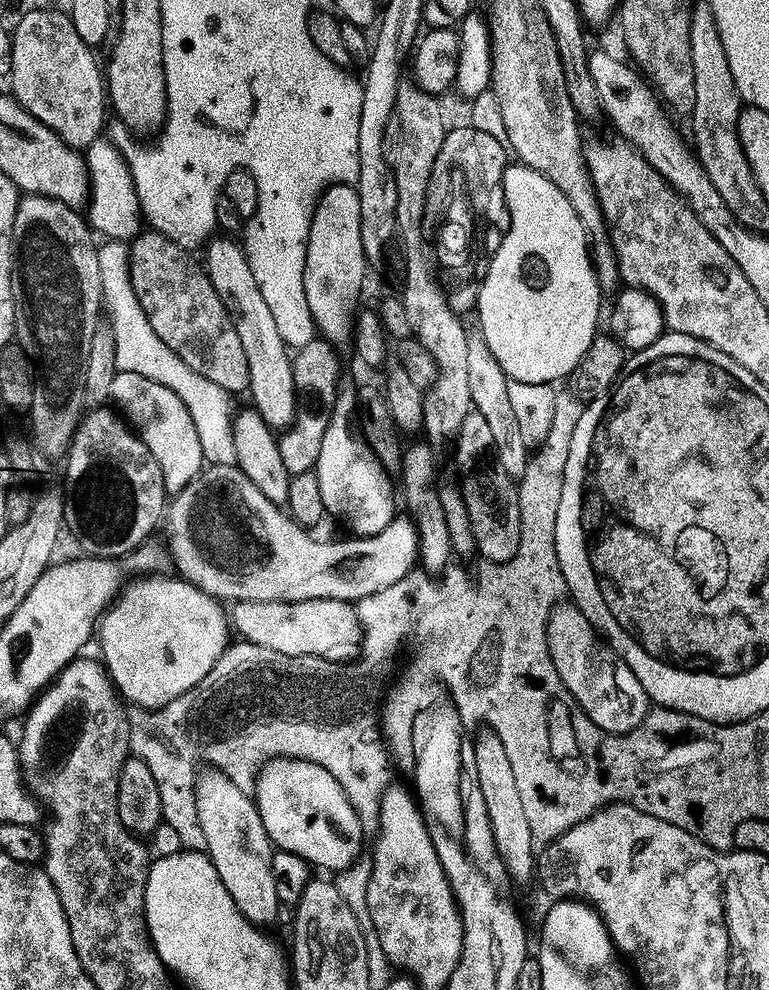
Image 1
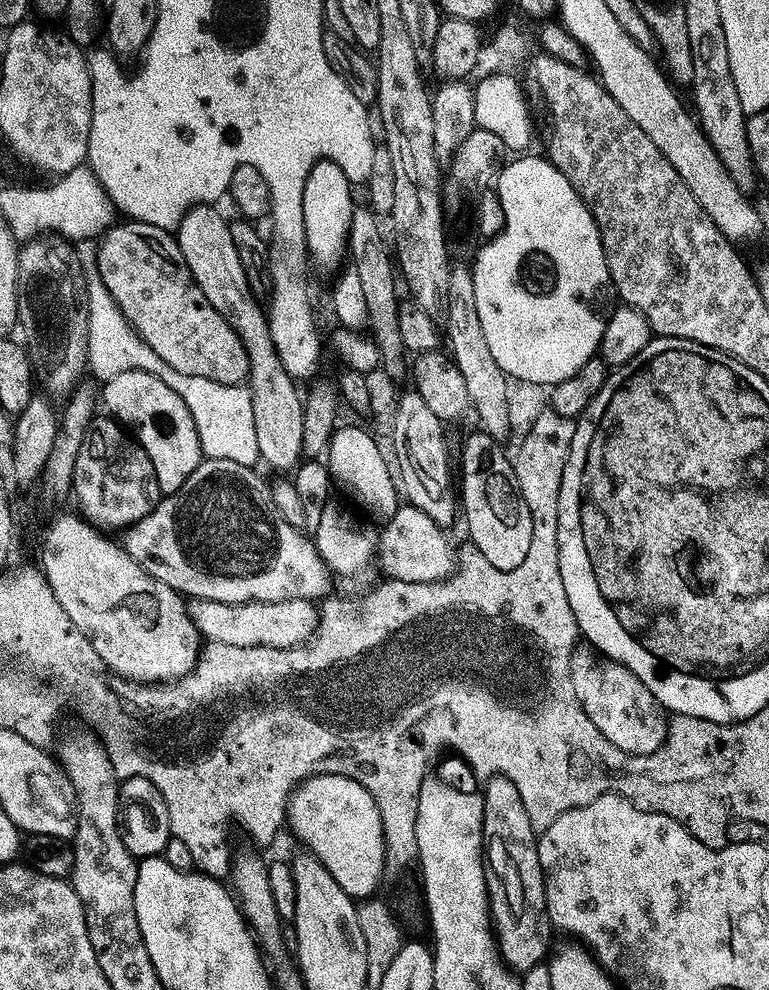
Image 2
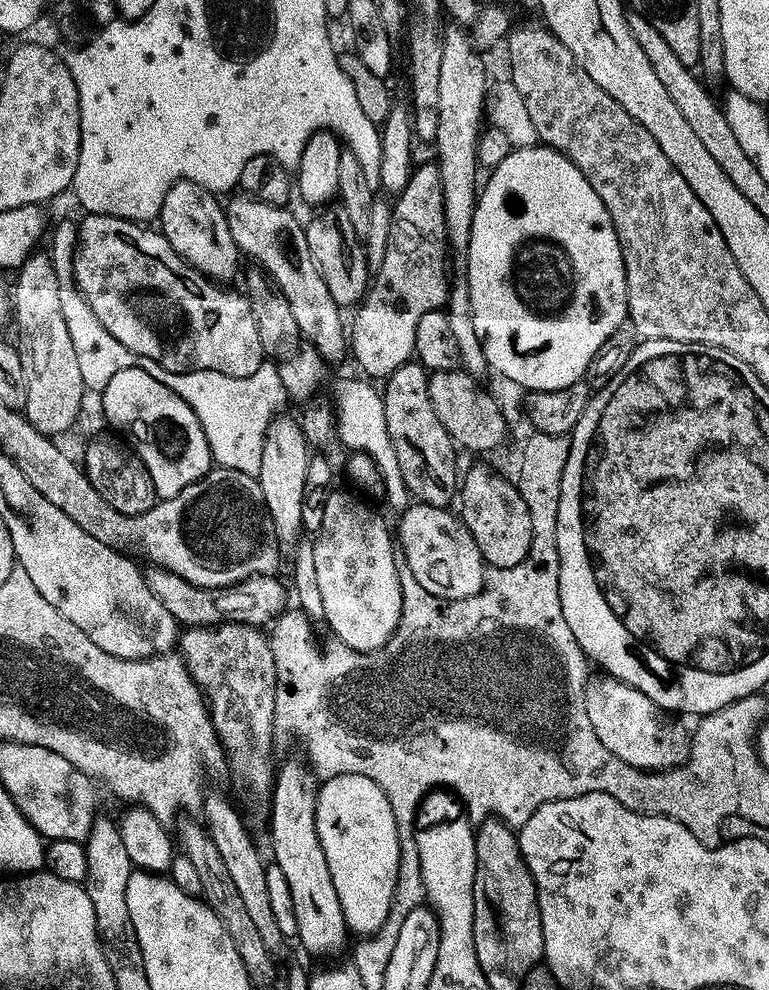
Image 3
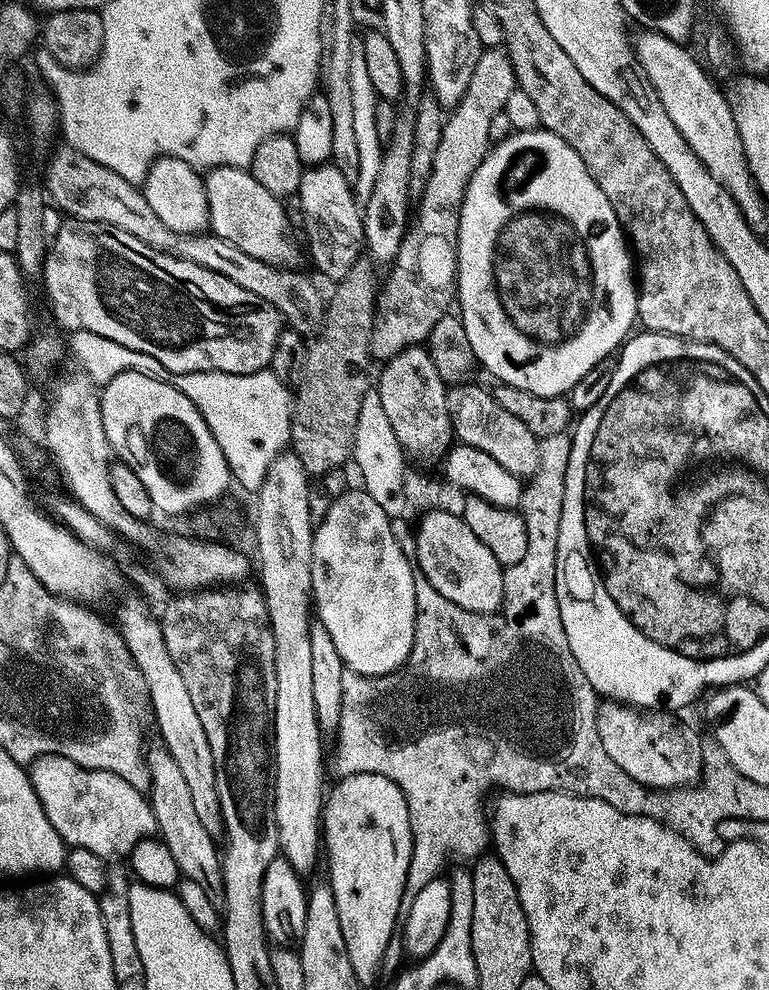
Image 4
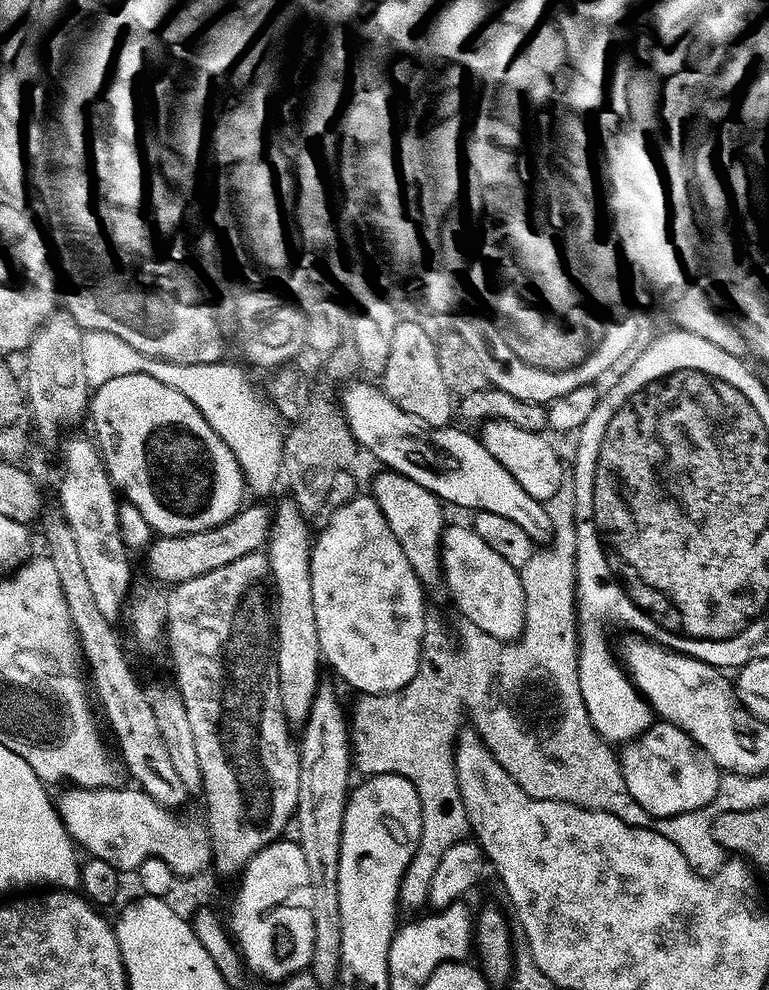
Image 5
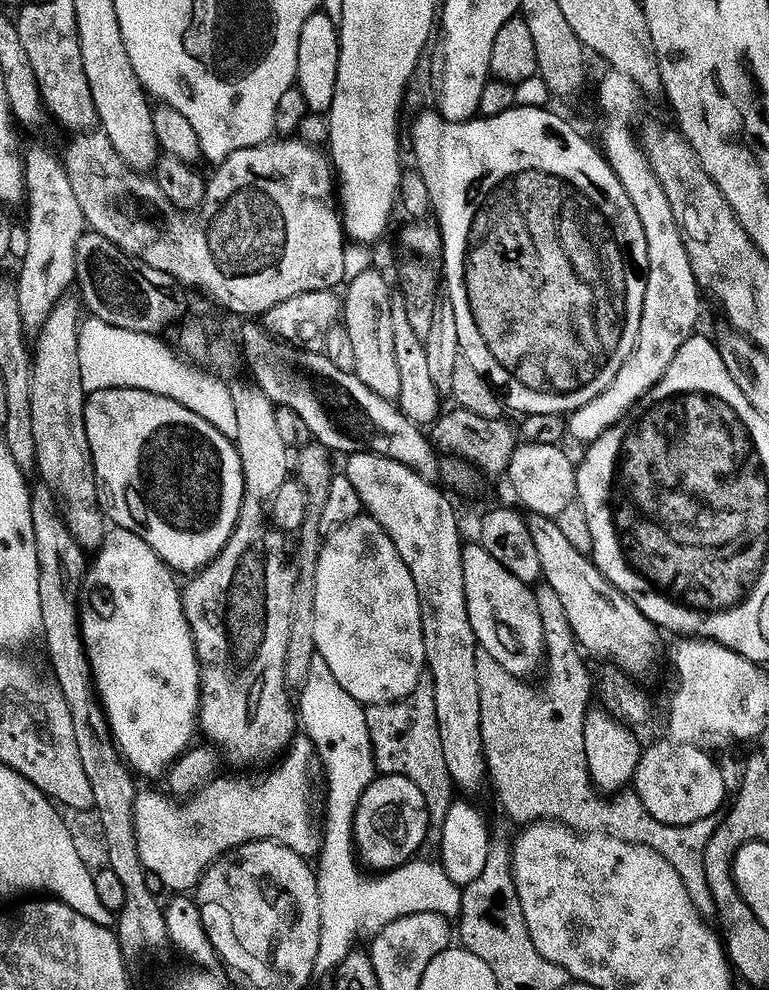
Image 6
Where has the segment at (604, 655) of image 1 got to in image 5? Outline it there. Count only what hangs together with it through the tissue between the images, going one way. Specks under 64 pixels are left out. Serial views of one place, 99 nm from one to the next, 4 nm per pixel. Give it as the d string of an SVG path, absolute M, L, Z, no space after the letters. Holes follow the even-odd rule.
M653 723L646 733L646 738L639 742L625 743L619 749L618 759L626 790L630 790L630 798L634 798L634 802L638 802L638 806L642 806L642 810L646 810L649 817L684 816L687 812L706 807L714 794L718 794L721 769L717 768L710 754L706 754L706 750L702 750L702 746L698 746L698 742L694 742L694 738L687 736L676 724Z

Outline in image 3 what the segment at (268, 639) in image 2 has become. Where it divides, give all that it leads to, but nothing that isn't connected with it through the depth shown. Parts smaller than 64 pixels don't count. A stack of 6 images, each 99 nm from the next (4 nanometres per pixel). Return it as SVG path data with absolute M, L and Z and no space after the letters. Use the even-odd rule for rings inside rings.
M149 567L146 575L150 590L158 600L170 610L177 625L202 628L217 624L250 624L253 626L271 625L285 615L284 607L290 600L290 592L271 576L251 576L241 584L231 584L229 588L203 588L178 578L178 574L167 572L165 568Z

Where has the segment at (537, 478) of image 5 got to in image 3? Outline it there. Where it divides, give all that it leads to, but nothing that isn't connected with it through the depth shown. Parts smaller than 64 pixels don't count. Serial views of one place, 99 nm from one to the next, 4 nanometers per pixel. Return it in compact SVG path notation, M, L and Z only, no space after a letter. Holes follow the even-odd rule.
M465 370L454 372L433 372L428 377L430 382L430 400L434 402L434 414L438 414L438 422L446 426L446 430L452 436L453 441L461 449L469 448L472 452L492 452L500 443L509 439L507 422L503 418L503 412L492 393L475 375Z

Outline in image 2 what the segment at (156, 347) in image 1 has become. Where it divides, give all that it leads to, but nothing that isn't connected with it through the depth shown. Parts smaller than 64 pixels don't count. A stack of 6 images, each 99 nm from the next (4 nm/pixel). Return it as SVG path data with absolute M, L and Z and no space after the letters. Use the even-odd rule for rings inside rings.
M85 259L82 264L84 273L84 295L88 306L88 368L100 382L114 378L114 374L123 374L126 370L142 370L146 374L154 374L154 378L162 378L182 402L186 402L186 410L190 410L190 418L194 418L201 453L207 459L226 458L230 462L242 462L249 466L260 460L258 438L254 434L254 402L252 390L244 384L223 384L210 378L187 376L174 366L166 366L146 342L142 342L139 334L128 324L128 319L121 314L110 290L102 282L96 269L95 259Z

